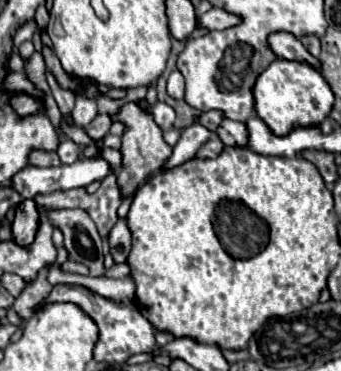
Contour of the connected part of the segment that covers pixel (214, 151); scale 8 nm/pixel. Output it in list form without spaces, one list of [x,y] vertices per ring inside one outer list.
[[[219,137],[215,139],[209,139],[207,143],[203,143],[203,147],[197,151],[197,159],[211,159],[211,157],[217,157],[219,153],[223,151],[223,143]]]

